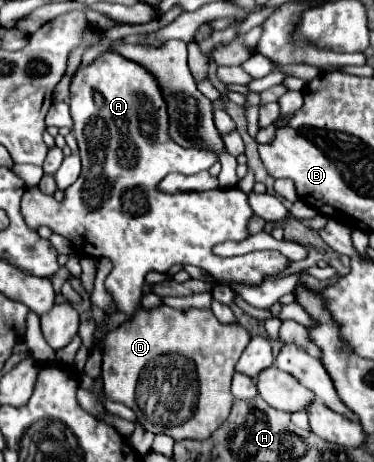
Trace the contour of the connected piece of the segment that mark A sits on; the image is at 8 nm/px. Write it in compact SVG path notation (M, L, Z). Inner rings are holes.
M117 53L101 54L89 67L77 71L70 84L70 113L83 171L79 179L65 189L63 201L41 193L39 187L29 187L21 199L21 213L27 227L37 229L39 225L49 225L55 233L69 239L77 255L89 255L95 259L107 257L113 263L113 271L107 276L105 285L109 293L113 293L119 311L131 313L137 309L143 281L149 271L167 273L175 263L201 267L217 281L243 281L251 285L259 285L267 275L277 275L283 267L287 267L289 259L279 251L253 251L241 257L213 255L211 249L217 243L247 239L247 223L253 215L253 209L249 207L247 195L243 191L219 189L173 195L159 191L159 181L167 173L199 173L209 170L217 162L217 153L213 149L185 149L169 137L167 105L161 95L157 77L149 69Z

